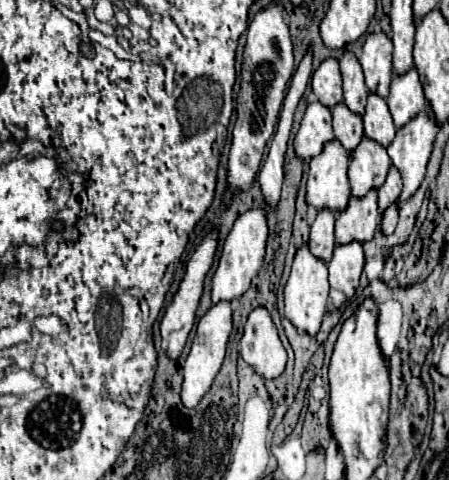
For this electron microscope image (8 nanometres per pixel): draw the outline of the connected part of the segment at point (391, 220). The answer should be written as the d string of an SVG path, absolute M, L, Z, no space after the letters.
M392 207L390 211L386 211L386 213L382 215L382 233L390 235L390 233L394 231L396 223L398 223L398 209Z

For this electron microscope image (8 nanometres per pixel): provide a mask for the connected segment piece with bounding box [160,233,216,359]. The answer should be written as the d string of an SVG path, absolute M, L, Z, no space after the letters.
M216 233L208 235L202 245L196 249L196 253L192 255L190 263L188 263L188 271L180 283L180 289L178 293L174 295L172 303L166 307L166 313L164 313L164 319L160 323L160 333L162 333L162 339L166 341L166 349L168 349L168 355L172 359L180 357L182 353L182 347L186 343L186 337L194 325L194 317L196 317L196 309L198 309L198 301L200 301L200 295L202 295L202 285L204 285L204 277L212 265L212 259L214 259L214 251L216 251Z

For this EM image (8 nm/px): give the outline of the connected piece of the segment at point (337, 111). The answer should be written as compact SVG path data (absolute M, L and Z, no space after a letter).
M344 103L334 107L332 117L334 117L334 135L336 135L336 139L352 155L354 149L360 145L362 137L364 137L362 119L358 119L358 115L350 115L350 111L346 111Z

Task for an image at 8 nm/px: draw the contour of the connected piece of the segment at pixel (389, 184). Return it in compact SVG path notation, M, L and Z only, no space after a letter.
M392 167L386 183L378 189L378 209L380 209L380 213L384 213L390 205L398 203L400 191L402 191L402 179L398 175L398 169Z

